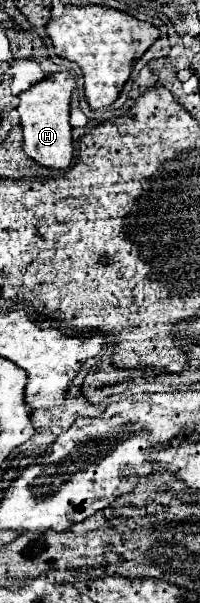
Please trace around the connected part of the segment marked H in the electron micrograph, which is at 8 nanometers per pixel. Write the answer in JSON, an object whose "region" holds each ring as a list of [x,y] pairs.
{"region":[[[69,72],[51,74],[19,94],[17,112],[23,126],[23,150],[37,164],[47,168],[67,168],[73,160],[73,138],[69,124],[69,100],[75,80]]]}

